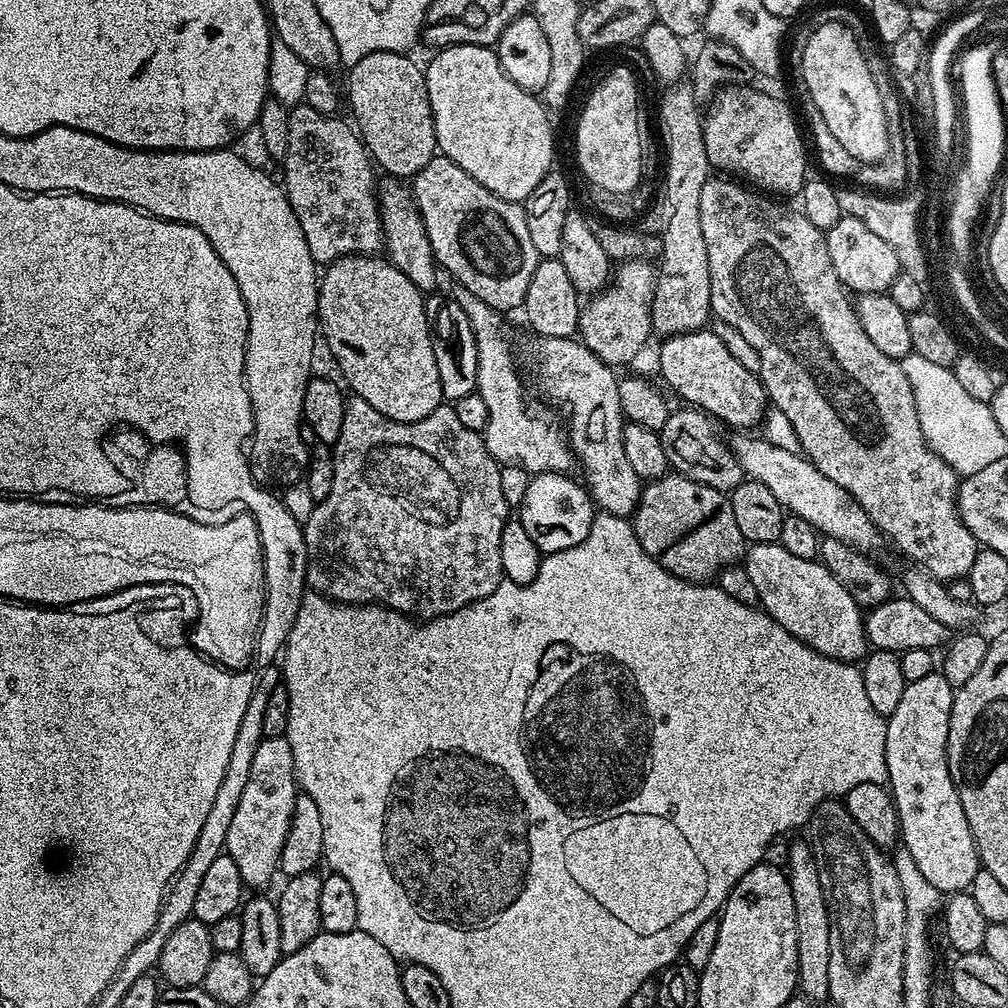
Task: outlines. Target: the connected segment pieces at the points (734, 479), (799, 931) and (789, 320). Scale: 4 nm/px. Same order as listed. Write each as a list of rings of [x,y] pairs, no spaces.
[[[680,406],[677,412],[676,409],[669,411],[666,426],[662,426],[662,450],[666,450],[671,471],[679,472],[694,482],[702,482],[702,486],[714,486],[714,490],[731,493],[746,477],[727,439],[723,435],[720,437],[719,430],[717,421],[707,412],[695,406]]]
[[[807,839],[792,840],[788,845],[786,875],[790,894],[794,894],[794,926],[798,946],[798,988],[813,1005],[825,1003],[830,990],[830,914],[820,877],[820,867]]]
[[[709,178],[706,186],[702,186],[702,206],[700,207],[702,238],[706,238],[706,254],[710,258],[712,316],[716,320],[734,326],[734,330],[738,330],[738,334],[742,334],[742,338],[746,338],[746,342],[750,342],[750,346],[758,350],[760,359],[758,375],[764,384],[764,391],[768,393],[771,407],[773,409],[776,407],[784,415],[785,422],[792,427],[792,432],[796,435],[797,442],[800,443],[799,451],[807,456],[808,461],[818,470],[822,470],[822,474],[826,474],[830,482],[838,482],[842,490],[846,490],[854,497],[858,506],[866,510],[866,514],[874,522],[876,529],[886,537],[887,543],[889,540],[908,559],[908,562],[923,568],[938,581],[949,582],[948,580],[956,580],[959,576],[960,579],[967,577],[970,566],[974,566],[978,545],[974,534],[966,530],[960,512],[956,509],[956,489],[958,487],[956,471],[946,462],[942,462],[942,458],[938,458],[938,454],[934,454],[934,450],[926,442],[918,422],[918,410],[914,406],[914,390],[910,390],[910,378],[906,378],[900,361],[886,358],[886,354],[882,354],[882,350],[878,350],[878,346],[874,346],[874,342],[866,338],[866,330],[862,330],[862,322],[858,322],[858,314],[853,301],[834,270],[825,229],[814,226],[814,222],[806,219],[803,211],[795,207],[794,209],[783,208],[782,205],[767,200],[767,198],[772,198],[759,191],[749,190],[735,179],[720,179],[724,180]]]

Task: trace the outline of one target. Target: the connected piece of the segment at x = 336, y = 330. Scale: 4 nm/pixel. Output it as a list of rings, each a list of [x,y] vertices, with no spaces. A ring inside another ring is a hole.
[[[373,254],[371,256],[343,256],[338,258],[323,269],[322,275],[318,280],[318,291],[316,293],[318,328],[322,333],[323,343],[324,340],[328,343],[329,354],[336,359],[336,364],[340,367],[341,374],[344,375],[345,381],[343,380],[343,383],[349,389],[352,387],[351,391],[355,395],[361,396],[366,402],[370,402],[370,406],[374,406],[374,410],[378,410],[378,414],[398,422],[418,422],[445,403],[445,398],[442,394],[442,378],[438,378],[438,362],[434,362],[430,312],[429,309],[424,309],[424,300],[426,300],[425,293],[421,292],[418,286],[414,286],[414,282],[410,282],[410,278],[406,278],[406,274],[402,274],[402,270],[398,270],[390,259],[380,254]]]

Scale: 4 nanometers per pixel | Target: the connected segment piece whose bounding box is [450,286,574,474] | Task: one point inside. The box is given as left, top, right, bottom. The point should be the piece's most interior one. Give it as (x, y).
(514, 435)

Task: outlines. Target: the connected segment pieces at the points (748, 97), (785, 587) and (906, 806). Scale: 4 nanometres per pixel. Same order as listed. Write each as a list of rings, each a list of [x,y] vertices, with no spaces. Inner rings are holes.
[[[729,84],[719,89],[707,105],[703,117],[709,165],[713,169],[721,168],[724,174],[748,176],[749,185],[769,193],[799,193],[804,187],[804,167],[808,164],[804,157],[800,128],[791,110],[778,97],[748,87],[744,84]]]
[[[779,542],[753,544],[742,557],[742,567],[750,574],[754,590],[758,590],[759,607],[794,638],[835,660],[863,661],[870,648],[864,633],[865,613],[819,559],[798,558]]]
[[[939,671],[926,674],[926,678],[918,678],[918,682],[907,682],[902,690],[902,699],[898,701],[898,707],[894,710],[892,716],[887,717],[886,723],[886,770],[888,771],[887,787],[890,789],[892,800],[896,805],[897,818],[899,820],[899,839],[903,842],[903,851],[910,854],[910,858],[914,858],[914,862],[918,865],[918,870],[922,875],[942,894],[951,894],[953,892],[962,892],[971,889],[974,882],[974,874],[978,874],[980,869],[980,859],[978,858],[978,850],[974,846],[974,834],[970,834],[970,822],[966,822],[966,813],[962,811],[962,802],[958,799],[958,790],[954,786],[954,782],[950,778],[950,770],[948,769],[948,731],[950,730],[950,710],[952,709],[952,697],[954,689],[952,683],[943,676]]]

